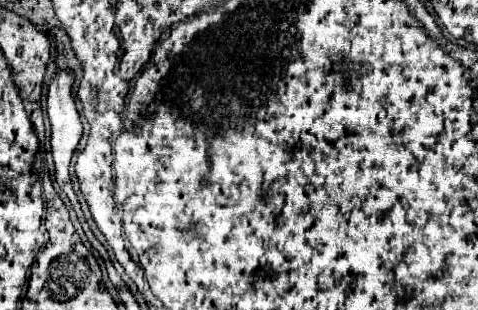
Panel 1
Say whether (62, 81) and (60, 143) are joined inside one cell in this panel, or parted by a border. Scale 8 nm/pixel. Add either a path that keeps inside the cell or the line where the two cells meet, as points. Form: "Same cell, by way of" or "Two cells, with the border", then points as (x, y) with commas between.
Same cell, by way of (69, 113)

